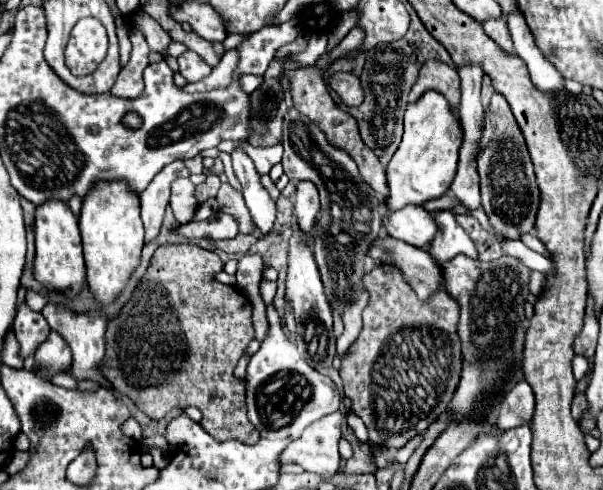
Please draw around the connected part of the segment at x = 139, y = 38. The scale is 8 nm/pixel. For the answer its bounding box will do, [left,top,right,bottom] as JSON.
[110,30,148,98]

